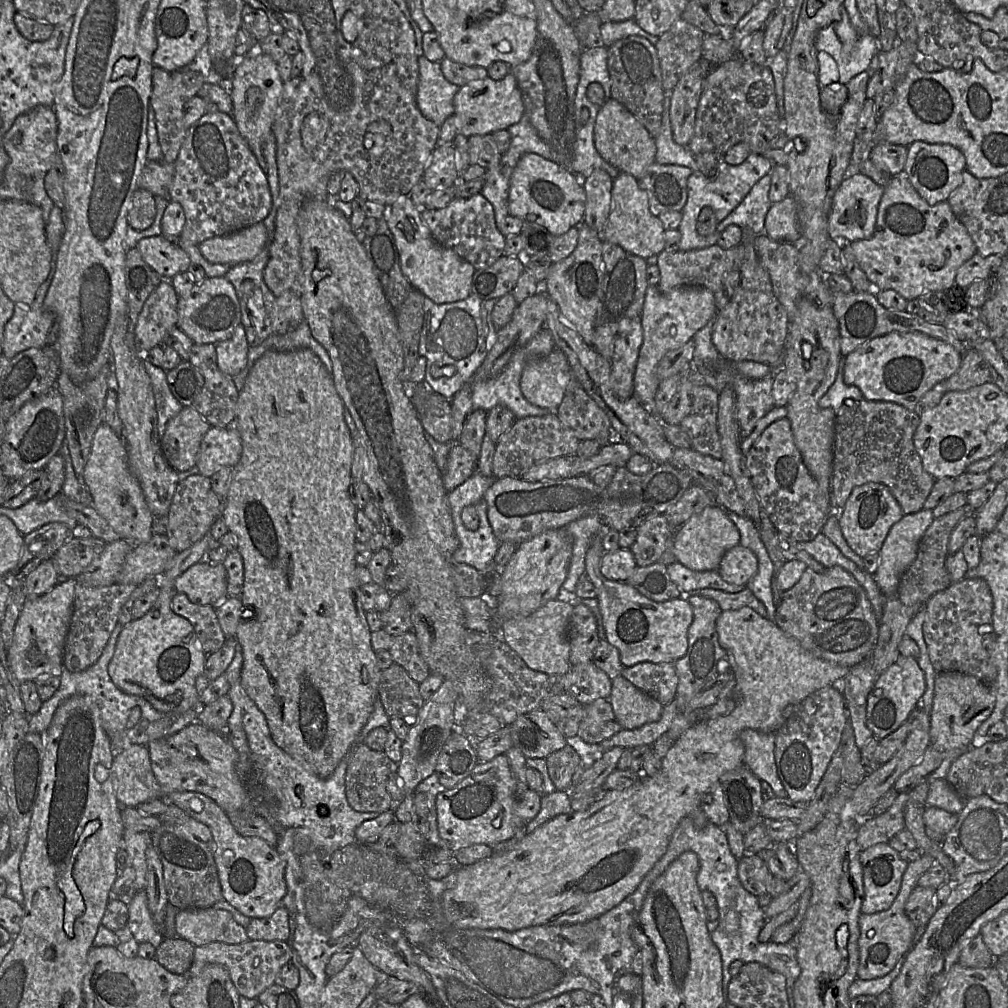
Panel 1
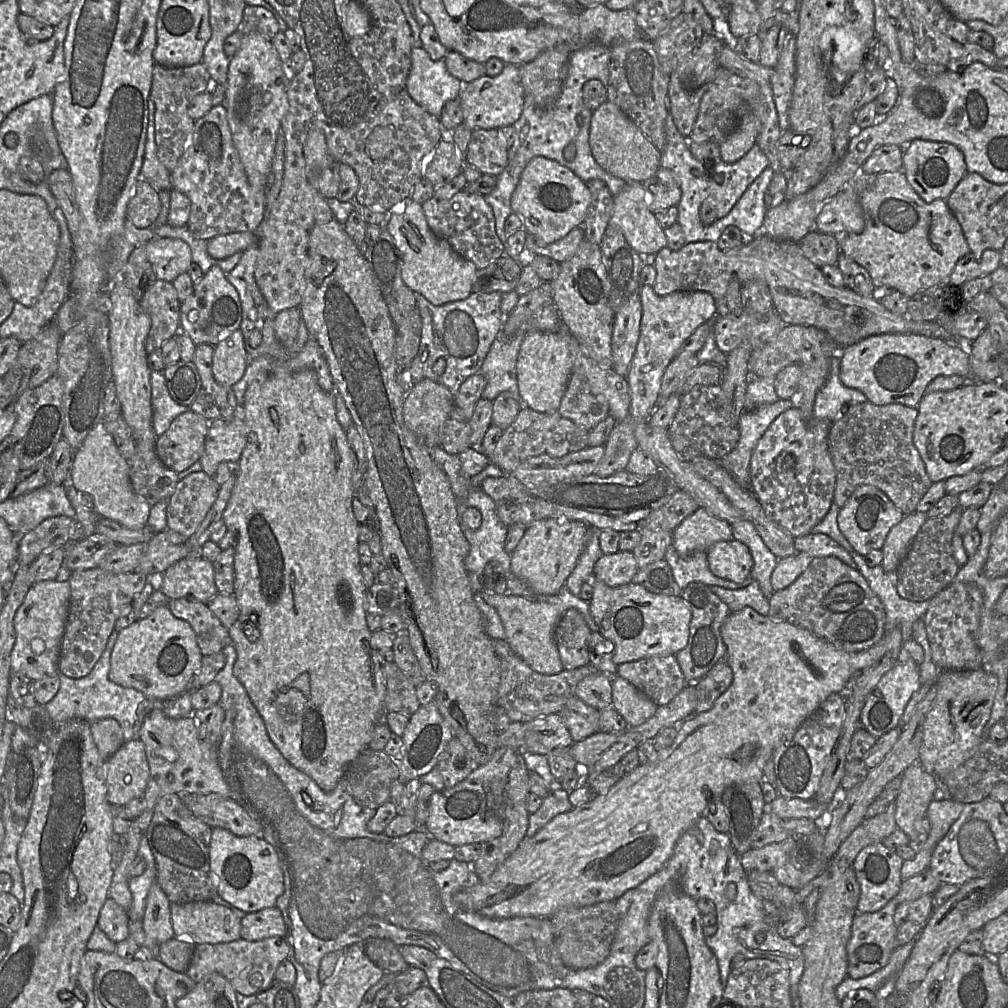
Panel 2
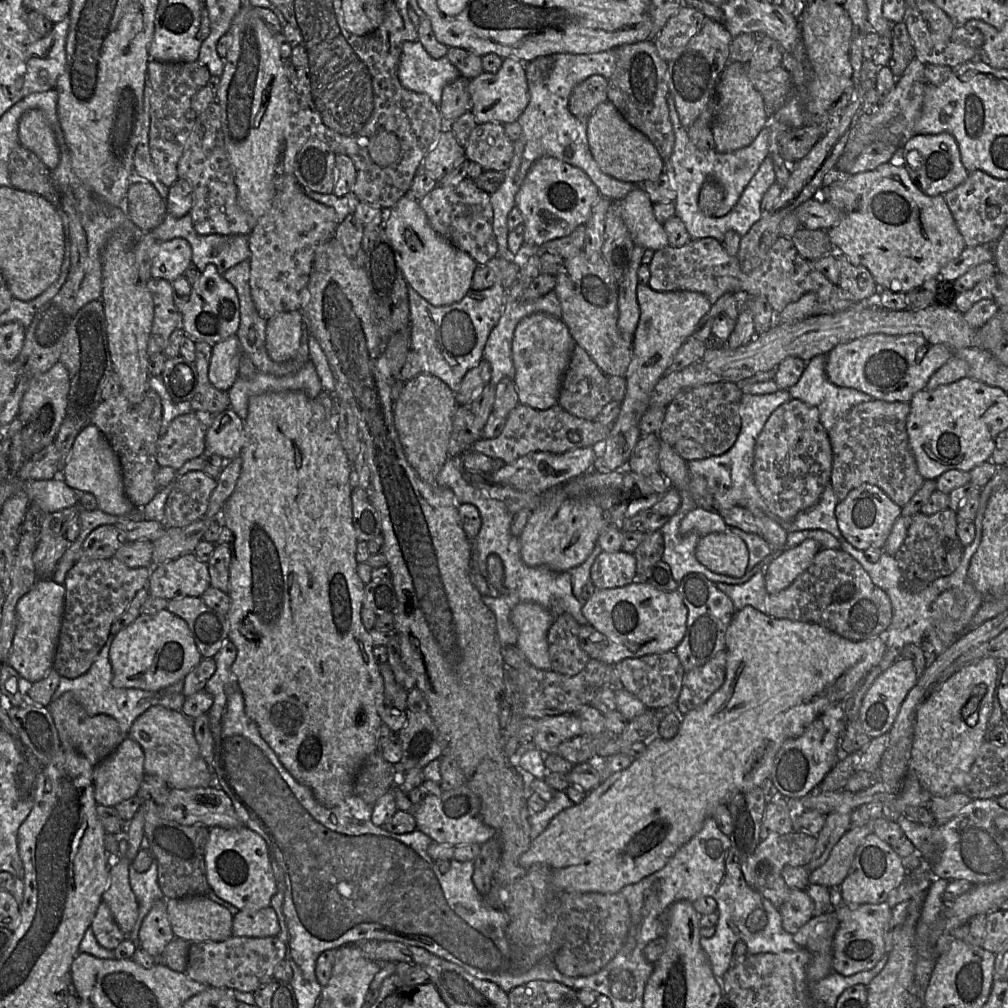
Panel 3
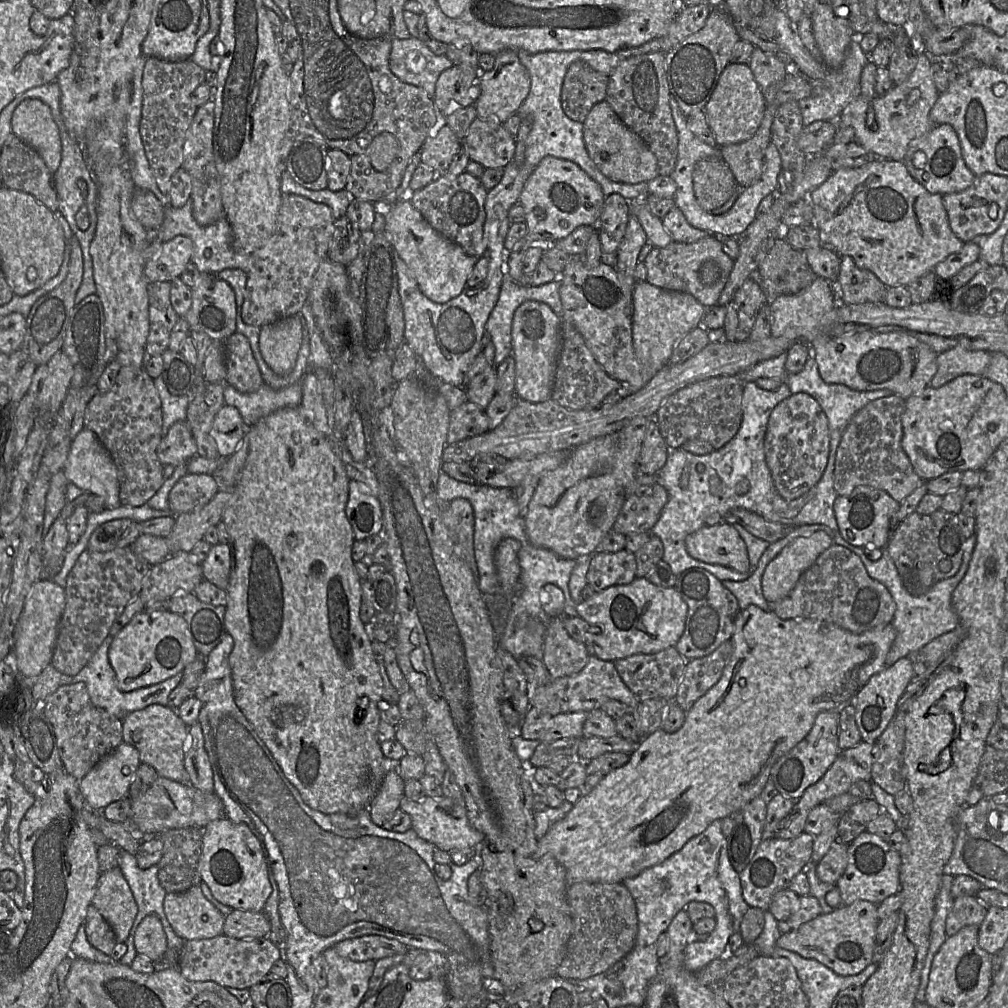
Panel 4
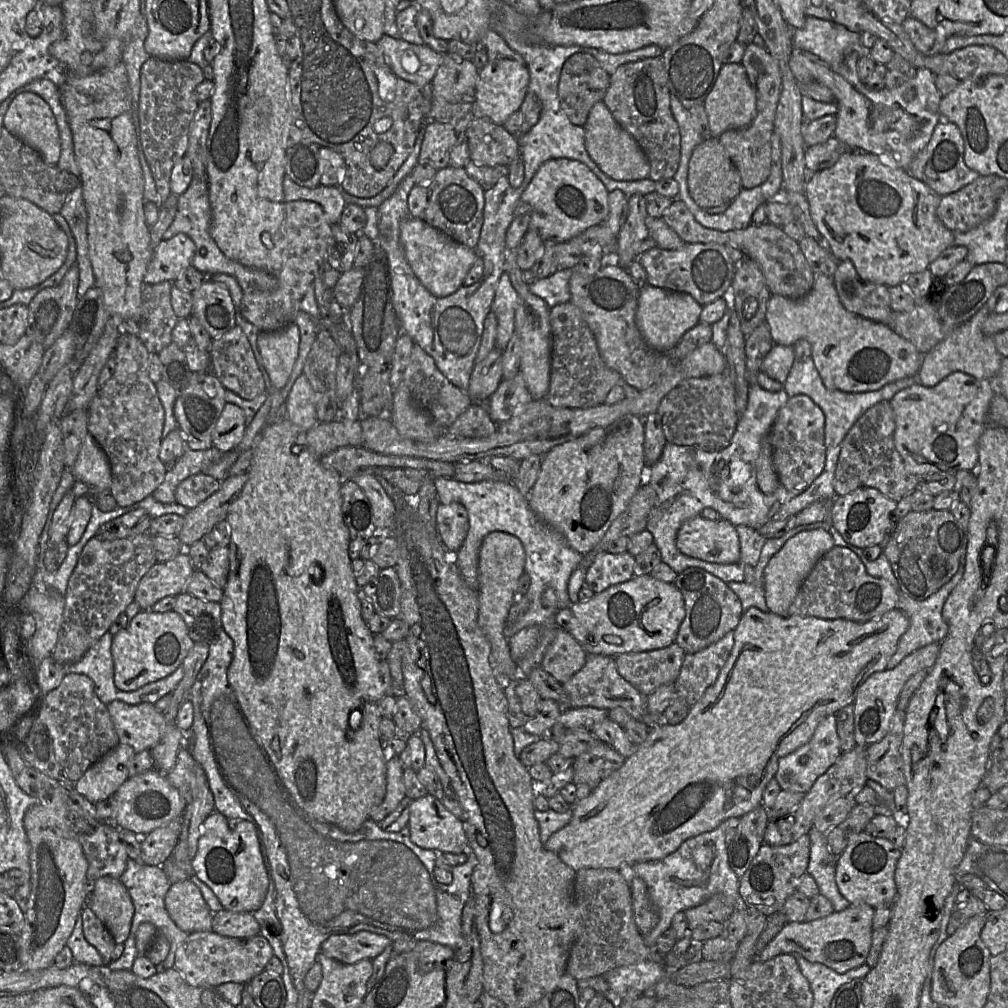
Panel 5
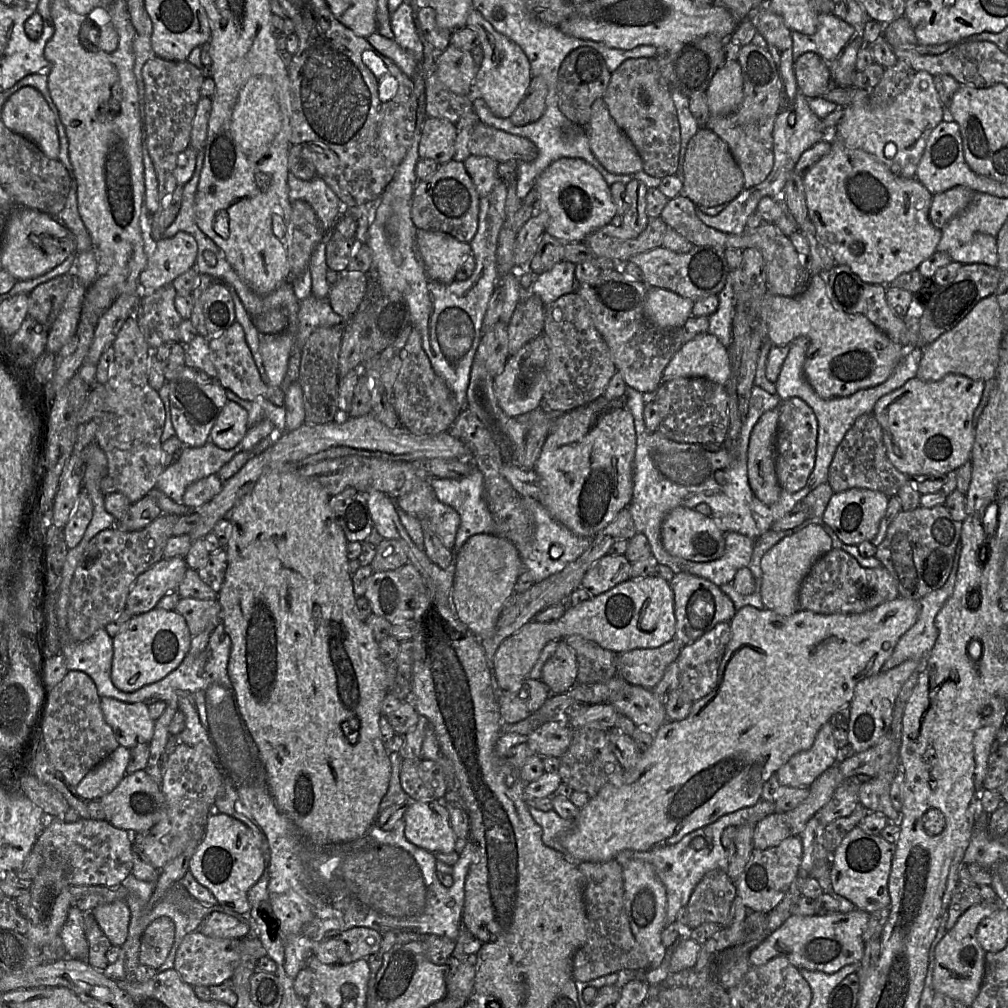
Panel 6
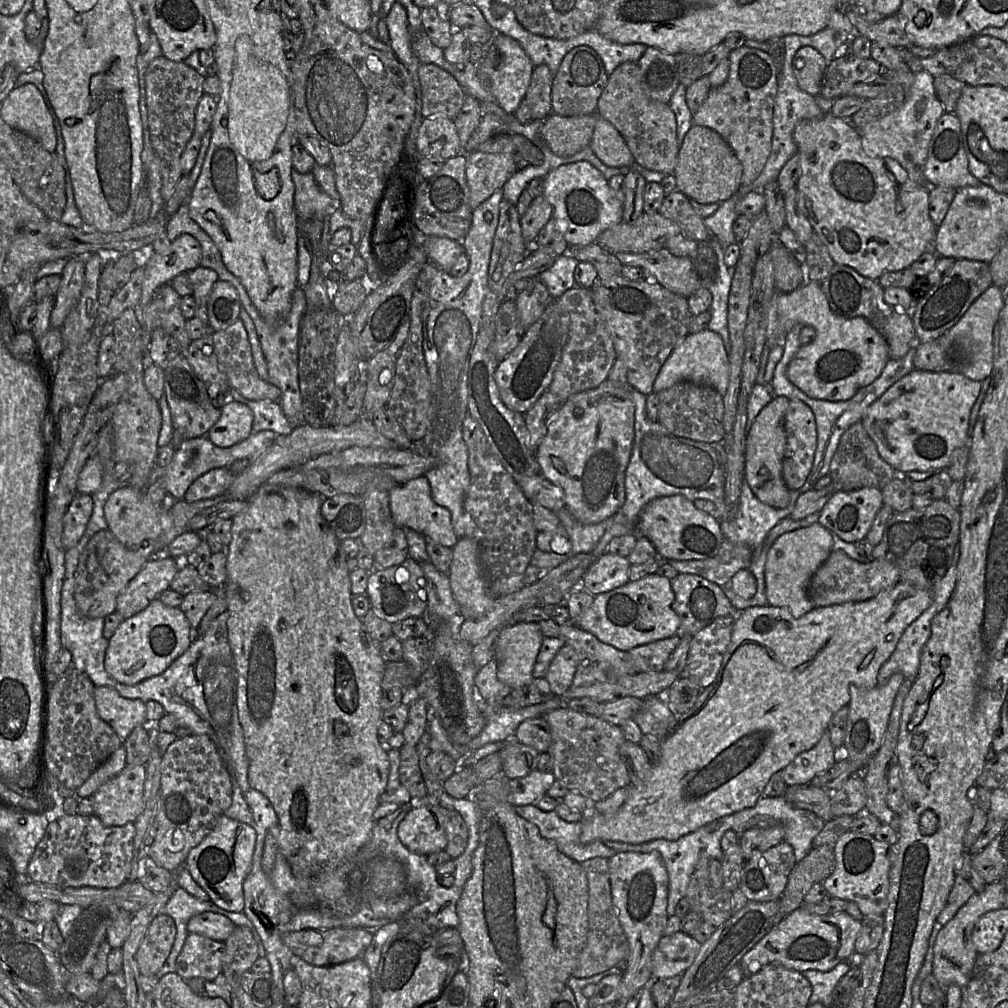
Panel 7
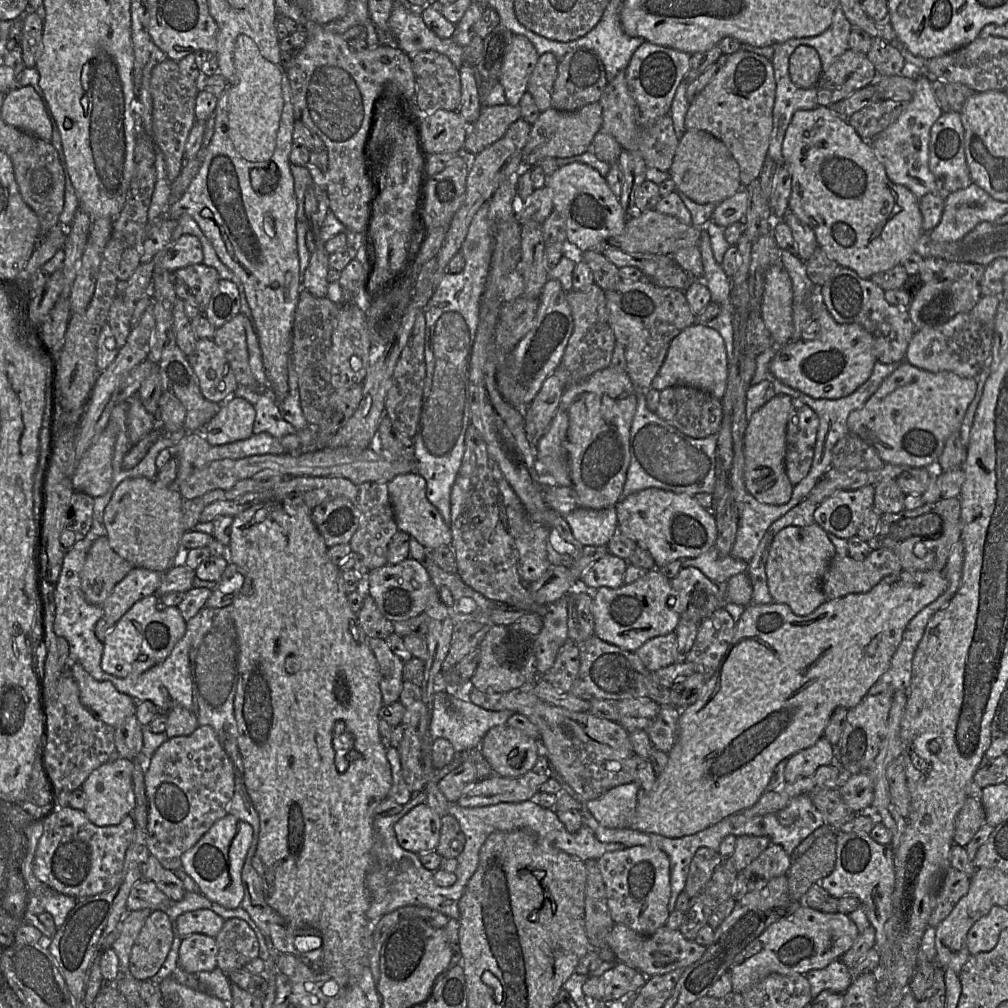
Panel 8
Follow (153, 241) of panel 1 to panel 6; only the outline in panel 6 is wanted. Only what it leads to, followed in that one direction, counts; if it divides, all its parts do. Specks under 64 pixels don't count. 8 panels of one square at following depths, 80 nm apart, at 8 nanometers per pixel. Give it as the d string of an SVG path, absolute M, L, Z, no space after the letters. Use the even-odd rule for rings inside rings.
M184 231L158 240L149 248L147 266L139 277L141 292L153 292L171 284L179 275L194 267L197 252L197 241Z

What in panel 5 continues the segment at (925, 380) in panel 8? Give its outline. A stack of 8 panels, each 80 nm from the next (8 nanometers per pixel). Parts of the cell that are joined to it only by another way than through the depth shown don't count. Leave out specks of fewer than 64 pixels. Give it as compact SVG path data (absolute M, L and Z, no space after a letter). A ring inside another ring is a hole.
M961 371L949 374L935 386L924 386L915 382L898 391L890 399L896 425L894 444L907 470L917 476L936 472L971 471L979 461L979 438L986 427L990 425L988 412L994 395L995 390L990 379L978 379Z

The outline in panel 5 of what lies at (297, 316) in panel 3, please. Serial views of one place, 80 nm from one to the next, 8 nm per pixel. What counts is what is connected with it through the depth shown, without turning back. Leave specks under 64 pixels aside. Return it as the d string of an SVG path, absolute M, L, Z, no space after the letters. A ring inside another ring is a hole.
M294 322L277 331L259 332L258 349L276 390L286 385L298 357L299 344L300 331Z

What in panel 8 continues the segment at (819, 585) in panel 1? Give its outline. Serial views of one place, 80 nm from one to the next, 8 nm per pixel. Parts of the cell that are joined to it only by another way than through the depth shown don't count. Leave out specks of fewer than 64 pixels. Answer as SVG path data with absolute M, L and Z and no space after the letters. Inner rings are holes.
M884 547L872 550L863 561L836 554L823 576L822 591L827 600L866 593L886 576L901 570L898 556Z

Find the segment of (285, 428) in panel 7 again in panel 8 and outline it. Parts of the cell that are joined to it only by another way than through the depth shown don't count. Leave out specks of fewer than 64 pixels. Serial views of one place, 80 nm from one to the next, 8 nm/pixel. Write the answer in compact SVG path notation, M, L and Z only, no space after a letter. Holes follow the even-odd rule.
M239 385L233 395L246 399L254 407L254 434L268 433L279 440L286 435L297 433L297 430L282 417L278 402L270 389L267 392L256 392Z

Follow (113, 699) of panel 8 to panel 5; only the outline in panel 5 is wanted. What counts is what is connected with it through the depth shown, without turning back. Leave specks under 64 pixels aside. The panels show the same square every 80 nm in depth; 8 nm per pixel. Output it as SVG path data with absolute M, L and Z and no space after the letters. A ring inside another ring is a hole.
M115 700L106 706L118 734L120 744L131 746L136 753L149 750L154 761L153 769L162 774L168 774L176 764L180 749L185 747L186 734L178 729L174 723L167 723L163 714L158 712L153 704L129 705Z

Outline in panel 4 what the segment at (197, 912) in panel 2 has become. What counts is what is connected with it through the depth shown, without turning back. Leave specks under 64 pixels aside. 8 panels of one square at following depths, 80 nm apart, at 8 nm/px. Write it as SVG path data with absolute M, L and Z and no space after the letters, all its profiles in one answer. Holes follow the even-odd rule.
M200 886L184 892L167 893L164 913L174 932L183 940L208 939L223 934L225 916L204 896Z

